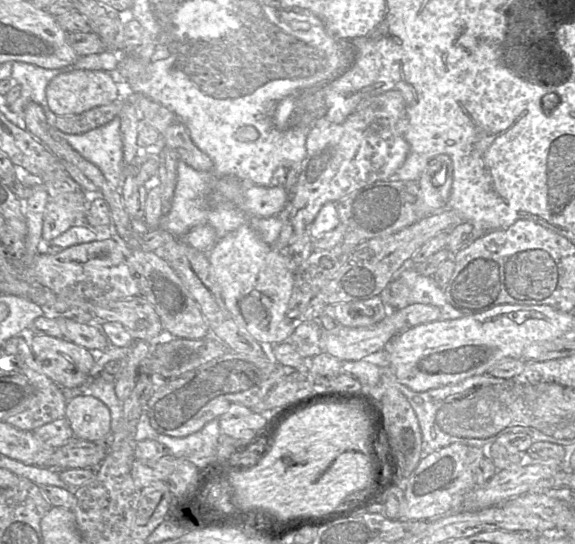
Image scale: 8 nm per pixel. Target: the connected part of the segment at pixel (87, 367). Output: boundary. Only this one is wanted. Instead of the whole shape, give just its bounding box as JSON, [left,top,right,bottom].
[32,337,94,388]

